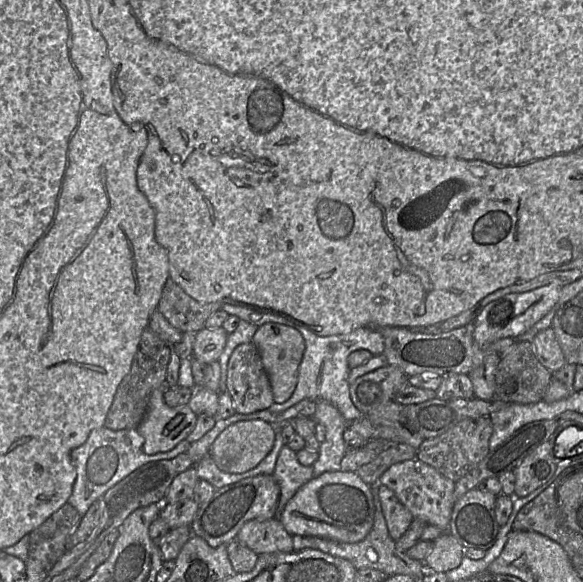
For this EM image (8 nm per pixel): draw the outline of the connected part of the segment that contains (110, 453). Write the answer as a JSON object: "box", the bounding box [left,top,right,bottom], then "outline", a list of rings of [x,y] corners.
{"box":[68,426,190,516],"outline":[[[102,426],[92,430],[85,443],[71,452],[72,464],[76,469],[76,480],[68,503],[83,516],[107,490],[142,465],[148,462],[173,459],[179,454],[185,453],[190,445],[183,440],[170,451],[147,455],[142,451],[143,443],[144,438],[137,429],[114,431]]]}

